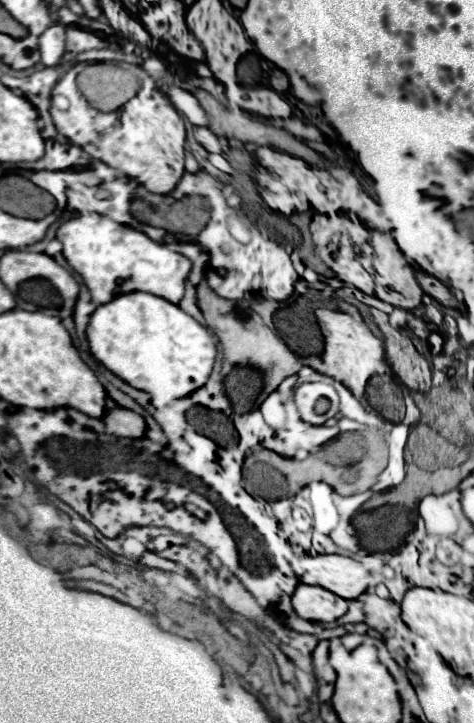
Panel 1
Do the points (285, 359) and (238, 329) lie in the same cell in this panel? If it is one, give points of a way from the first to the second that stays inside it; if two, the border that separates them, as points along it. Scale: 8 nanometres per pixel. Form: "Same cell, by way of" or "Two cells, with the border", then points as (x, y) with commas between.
Same cell, by way of (259, 344)

